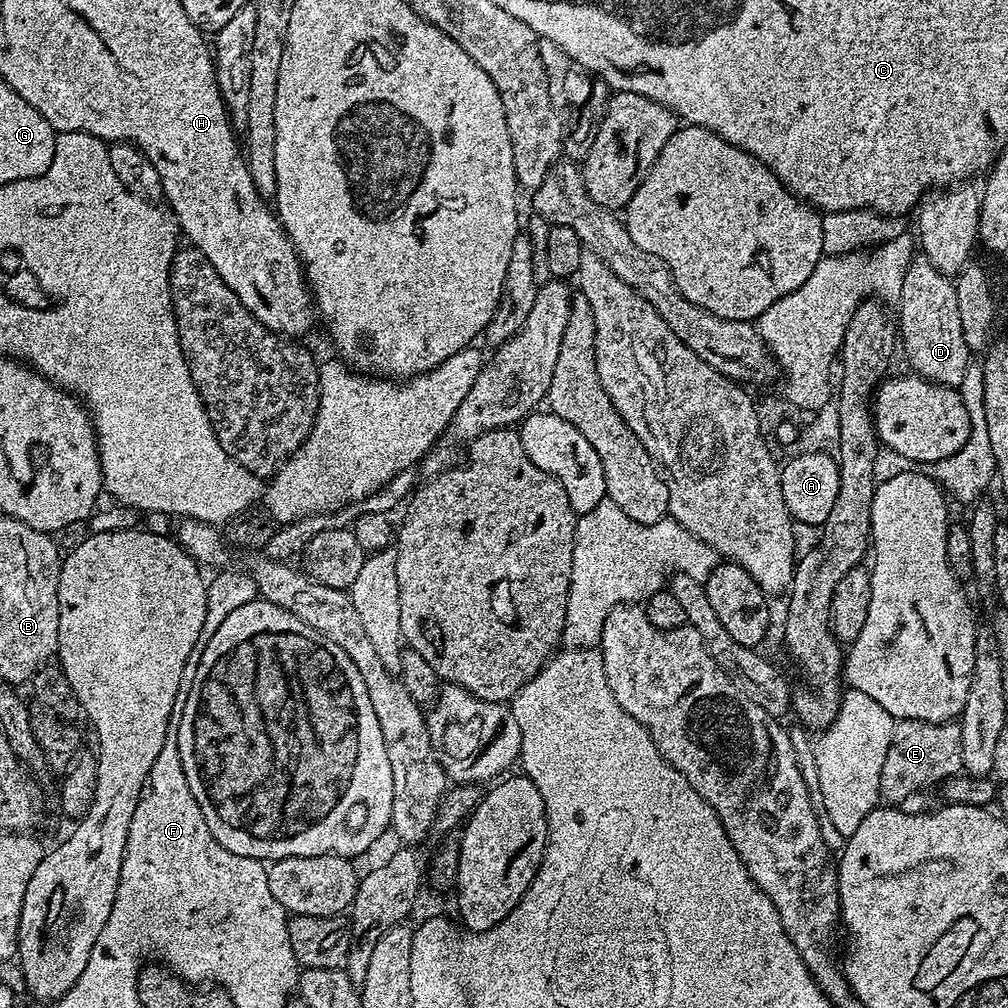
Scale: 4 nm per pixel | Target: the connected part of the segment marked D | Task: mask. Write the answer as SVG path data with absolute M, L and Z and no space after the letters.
M917 258L906 272L904 285L898 297L900 316L898 312L898 340L902 345L902 356L908 359L908 364L915 375L934 384L945 384L947 388L959 389L962 378L966 378L966 370L970 363L970 349L962 328L962 314L958 312L958 294L955 283L949 277L943 276L930 261Z

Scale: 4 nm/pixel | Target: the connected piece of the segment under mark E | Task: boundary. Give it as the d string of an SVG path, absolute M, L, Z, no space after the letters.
M896 720L890 750L886 750L886 762L882 762L880 795L889 805L900 806L905 803L903 800L910 799L919 788L924 788L927 784L939 785L948 776L959 776L963 772L962 734L959 723L935 724L925 720Z

